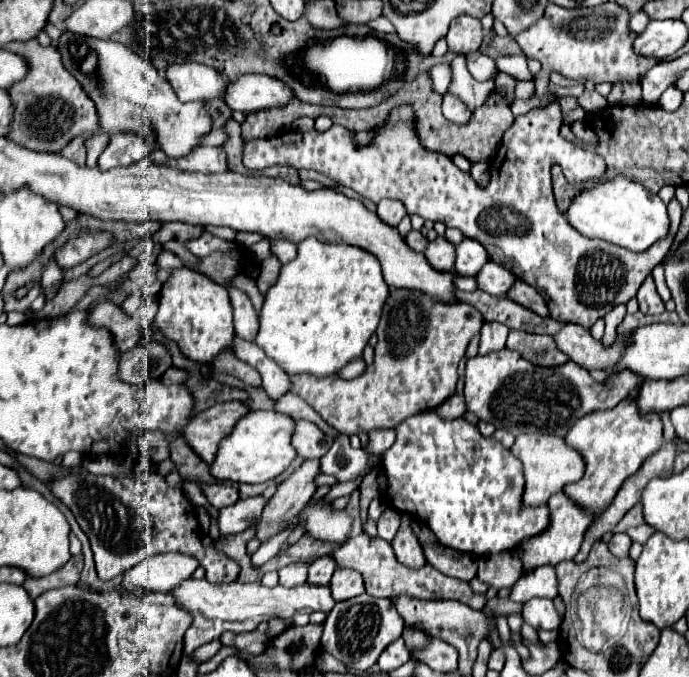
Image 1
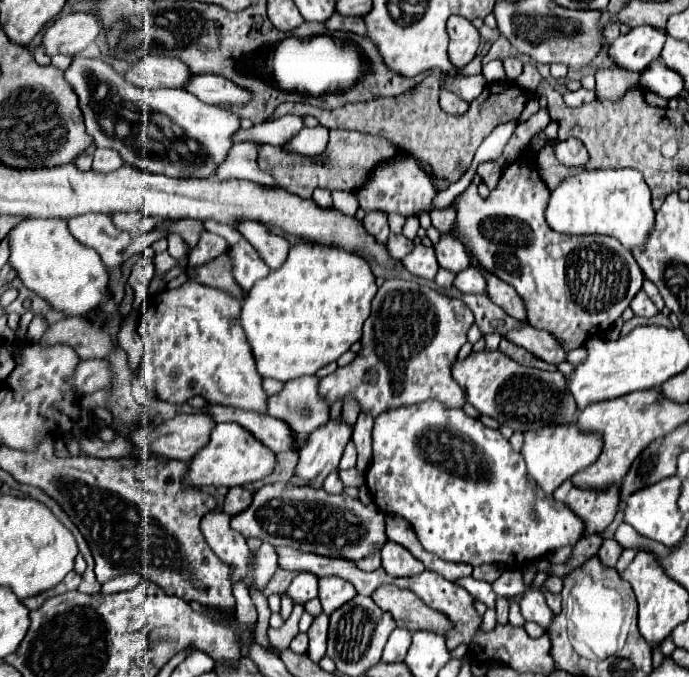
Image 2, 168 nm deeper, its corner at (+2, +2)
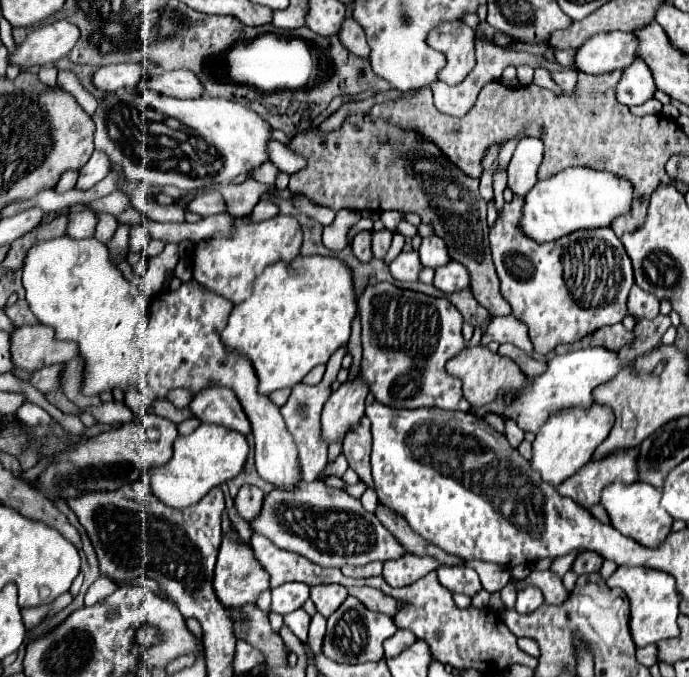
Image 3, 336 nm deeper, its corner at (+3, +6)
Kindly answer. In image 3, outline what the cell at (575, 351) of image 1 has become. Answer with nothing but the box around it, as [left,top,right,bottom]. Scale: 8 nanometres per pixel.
[480,316,532,354]

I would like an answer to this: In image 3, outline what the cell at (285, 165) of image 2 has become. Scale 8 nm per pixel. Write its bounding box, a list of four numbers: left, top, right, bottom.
[290,112,510,316]

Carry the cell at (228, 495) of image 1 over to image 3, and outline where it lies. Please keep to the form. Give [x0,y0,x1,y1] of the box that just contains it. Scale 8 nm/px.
[236,486,264,522]

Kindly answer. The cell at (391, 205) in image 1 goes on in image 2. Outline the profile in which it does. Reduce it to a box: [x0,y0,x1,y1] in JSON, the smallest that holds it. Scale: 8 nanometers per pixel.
[363,210,391,244]

